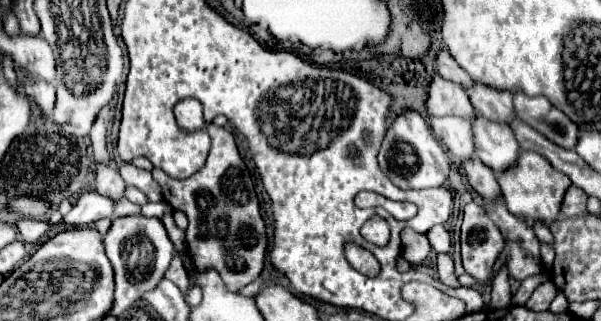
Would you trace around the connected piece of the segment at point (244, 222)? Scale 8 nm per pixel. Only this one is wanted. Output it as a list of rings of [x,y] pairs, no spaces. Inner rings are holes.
[[[210,124],[206,130],[212,138],[212,148],[202,170],[186,180],[176,180],[154,168],[152,176],[162,188],[164,200],[188,216],[188,254],[196,268],[214,268],[230,290],[248,286],[264,270],[268,252],[266,224],[260,214],[260,200],[254,190],[252,172],[244,164],[230,130]]]

